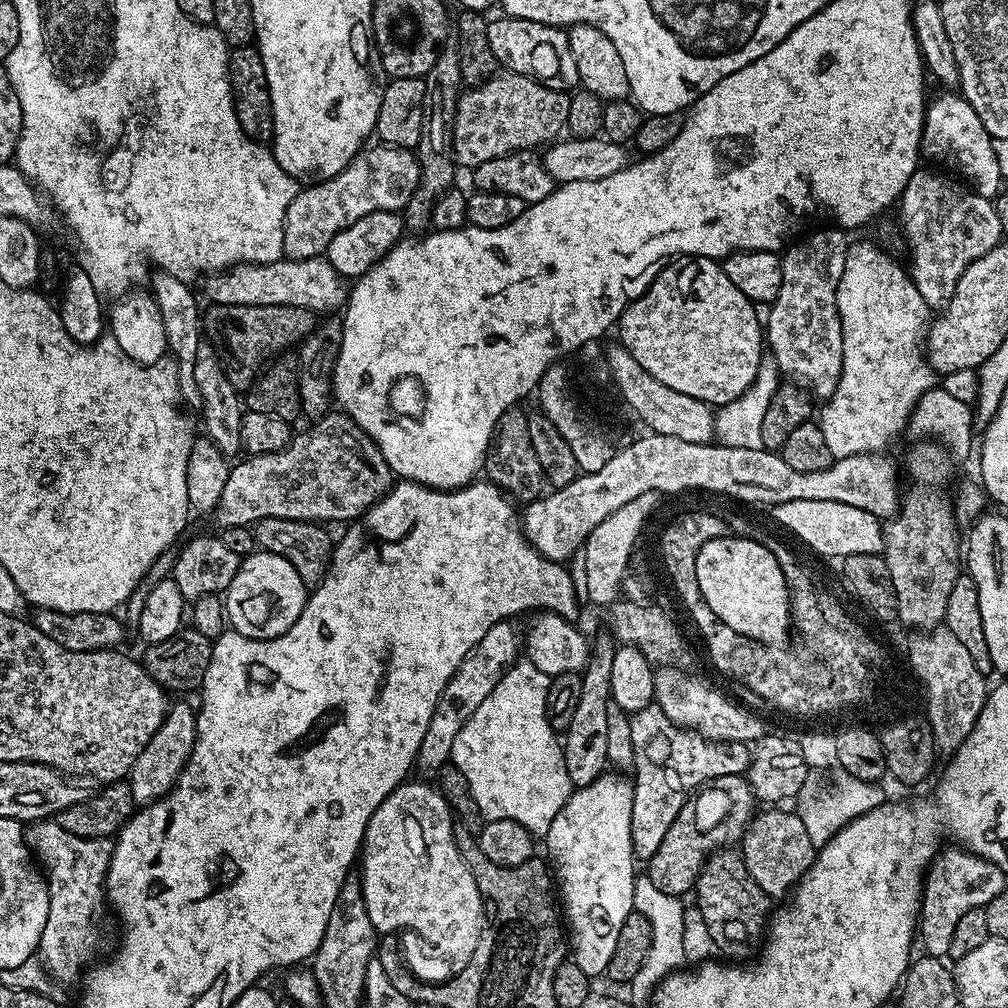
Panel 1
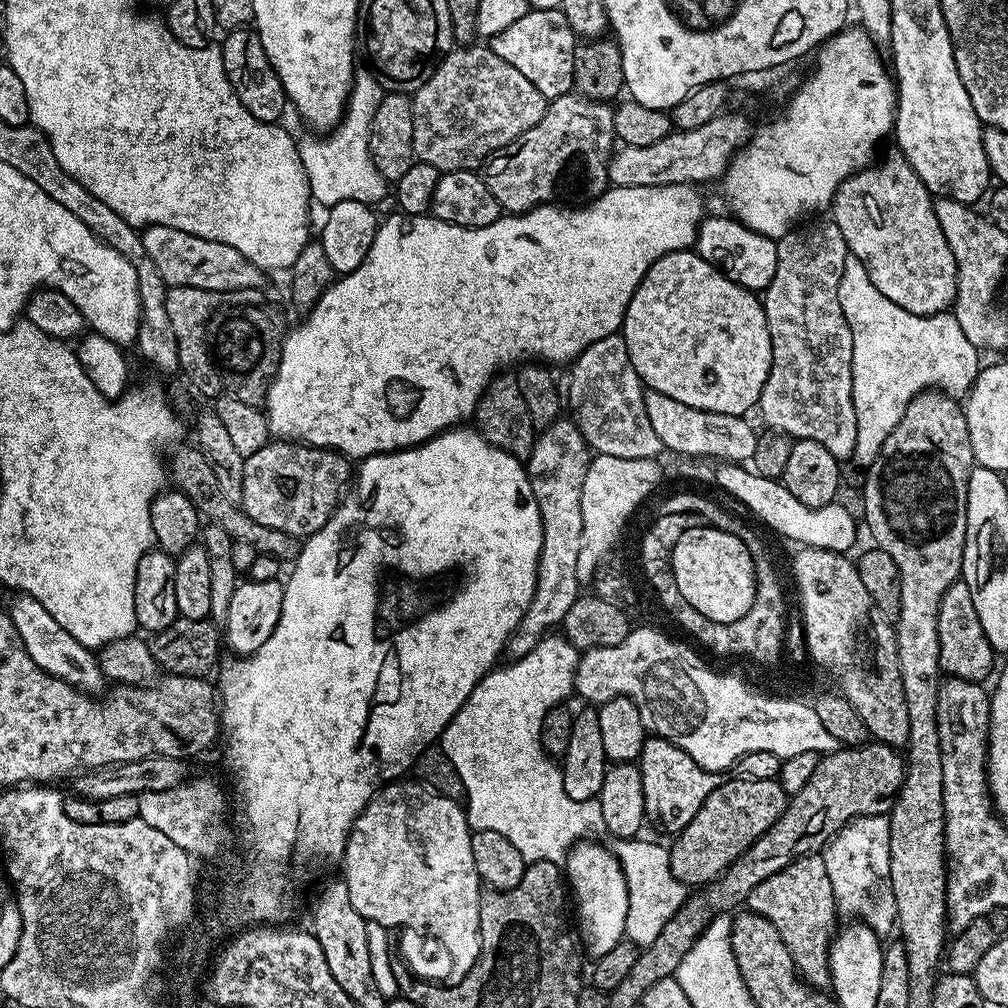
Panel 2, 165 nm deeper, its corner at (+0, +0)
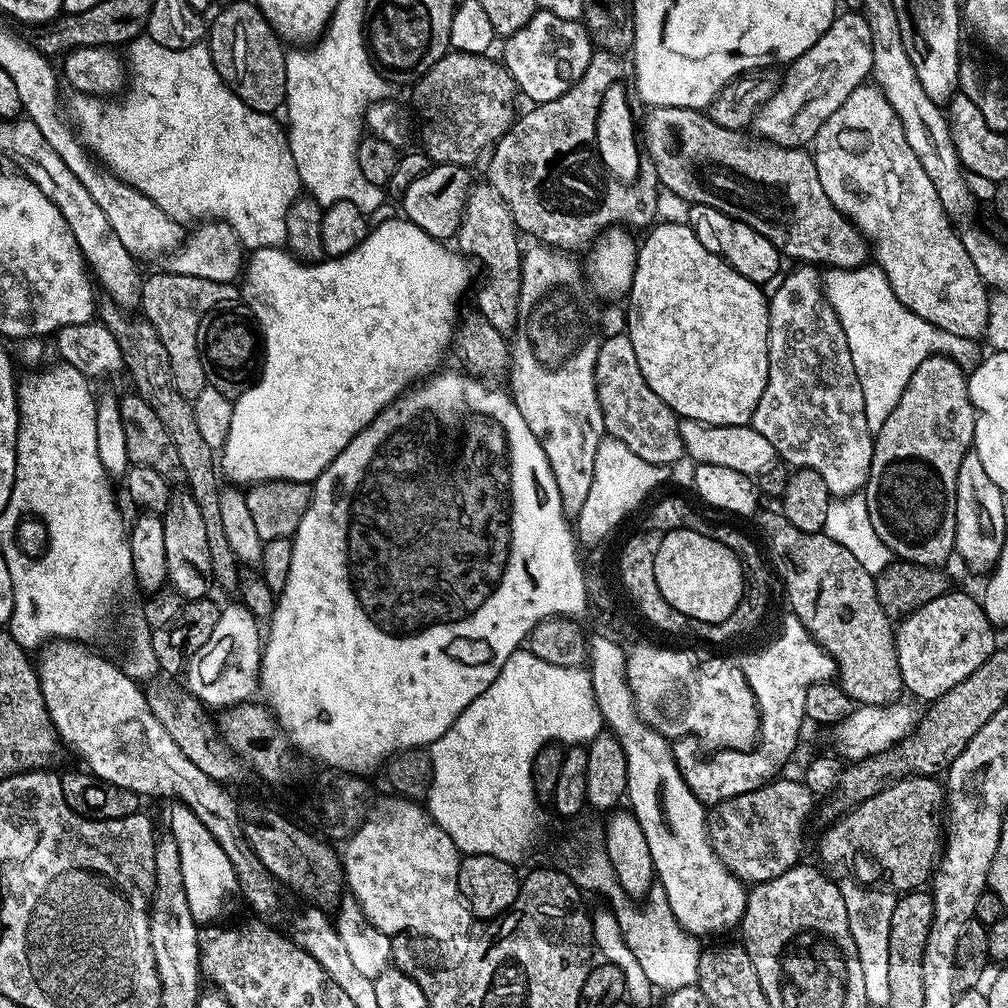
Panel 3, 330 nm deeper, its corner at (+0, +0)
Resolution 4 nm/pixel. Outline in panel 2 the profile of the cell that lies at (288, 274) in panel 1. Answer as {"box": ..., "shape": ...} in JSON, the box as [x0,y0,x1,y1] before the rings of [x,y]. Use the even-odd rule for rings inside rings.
{"box":[142,224,261,292],"shape":[[[149,224],[143,229],[142,237],[146,254],[150,262],[154,262],[154,270],[158,270],[165,285],[174,288],[197,288],[207,292],[229,292],[261,287],[261,269],[256,268],[250,262],[250,258],[238,254],[234,246],[210,242],[206,238],[186,234],[186,230],[174,230],[174,226],[157,224]]]}

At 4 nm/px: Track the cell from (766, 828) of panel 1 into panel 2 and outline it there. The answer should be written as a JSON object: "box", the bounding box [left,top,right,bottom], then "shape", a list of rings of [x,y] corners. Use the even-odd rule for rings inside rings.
{"box":[746,855,838,989],"shape":[[[822,855],[803,856],[778,870],[778,874],[770,874],[766,882],[758,882],[750,890],[746,904],[751,911],[774,922],[774,930],[782,934],[782,942],[786,942],[801,980],[813,989],[827,989],[832,982],[828,950],[838,928],[838,913]]]}

